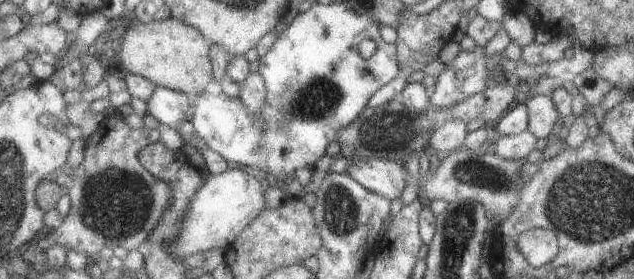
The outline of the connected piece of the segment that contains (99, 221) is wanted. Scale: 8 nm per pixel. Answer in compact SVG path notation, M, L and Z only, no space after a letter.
M110 113L102 125L98 127L98 131L86 141L84 145L84 159L80 163L78 169L68 171L70 173L70 185L68 185L68 195L70 195L70 213L66 215L64 223L54 231L56 243L70 247L82 255L86 255L88 259L96 259L98 253L104 247L124 247L126 251L132 251L136 247L140 247L148 235L154 233L154 229L158 227L158 223L162 221L162 217L166 215L166 211L172 205L174 199L174 187L162 179L158 179L152 171L146 169L146 165L142 165L140 161L140 151L156 145L162 139L162 133L156 129L132 129L126 119L118 113Z

